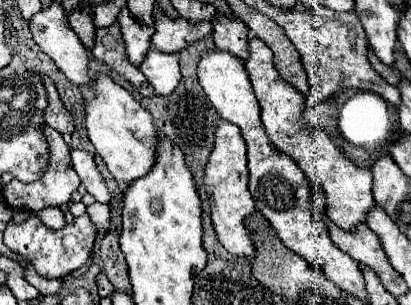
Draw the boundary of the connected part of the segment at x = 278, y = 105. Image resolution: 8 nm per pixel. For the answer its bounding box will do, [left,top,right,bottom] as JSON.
[246,39,374,231]

